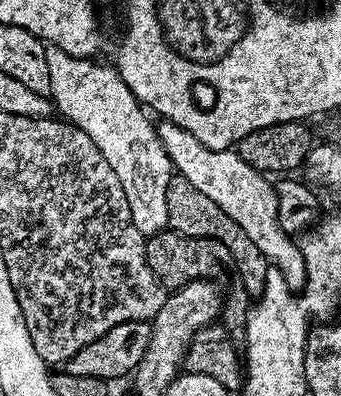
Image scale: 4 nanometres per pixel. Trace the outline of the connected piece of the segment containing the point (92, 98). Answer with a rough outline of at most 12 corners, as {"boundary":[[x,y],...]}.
{"boundary":[[45,51],[55,110],[98,145],[145,237],[174,168],[113,66]]}

